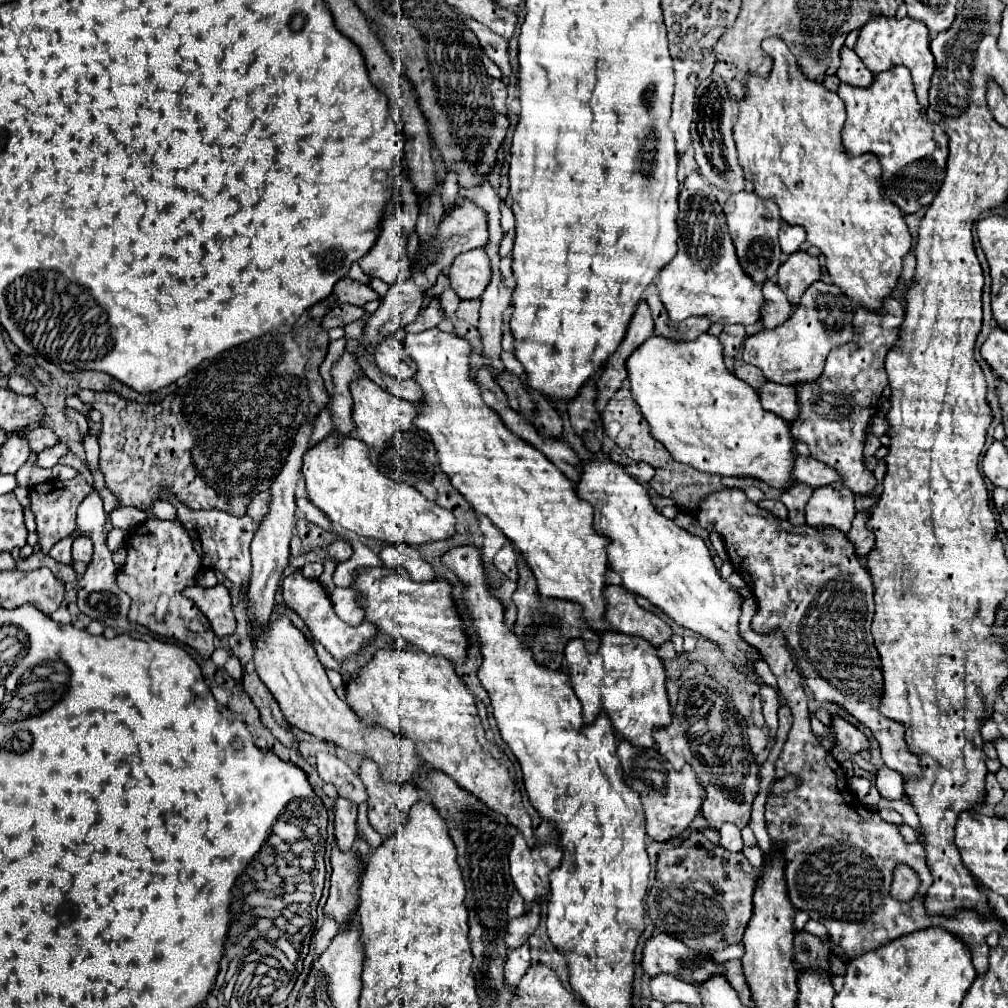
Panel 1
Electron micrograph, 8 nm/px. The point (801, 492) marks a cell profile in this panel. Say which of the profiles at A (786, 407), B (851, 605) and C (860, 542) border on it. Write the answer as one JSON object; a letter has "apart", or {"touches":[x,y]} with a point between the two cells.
{"A":"apart","B":{"touches":[795,525]},"C":"apart"}

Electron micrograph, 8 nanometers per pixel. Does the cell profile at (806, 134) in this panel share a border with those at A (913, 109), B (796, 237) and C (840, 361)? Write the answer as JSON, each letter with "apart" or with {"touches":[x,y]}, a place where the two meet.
{"A":{"touches":[865,153]},"B":{"touches":[798,226]},"C":{"touches":[868,310]}}

